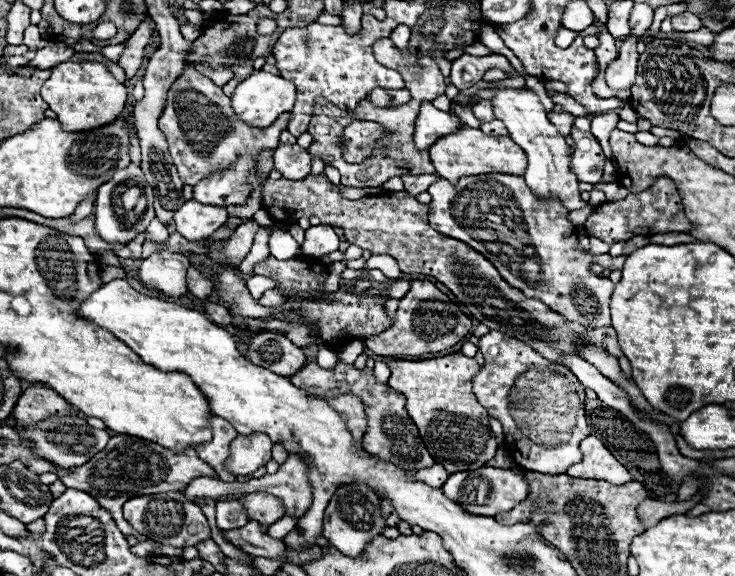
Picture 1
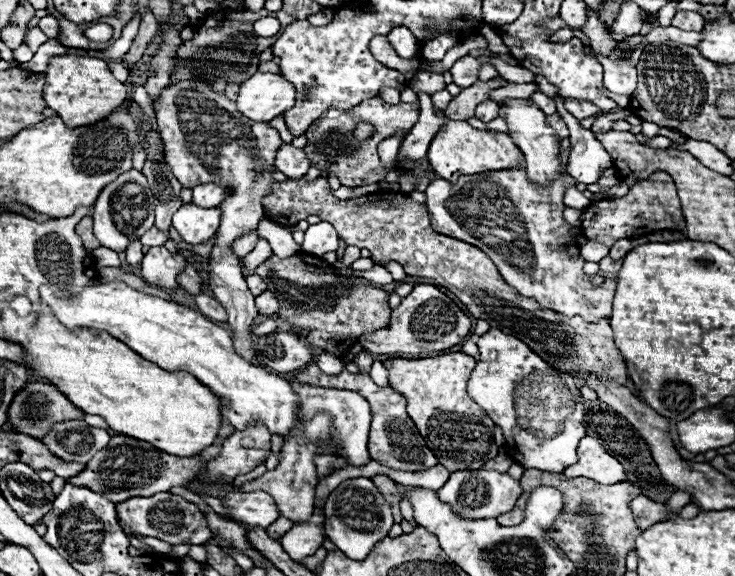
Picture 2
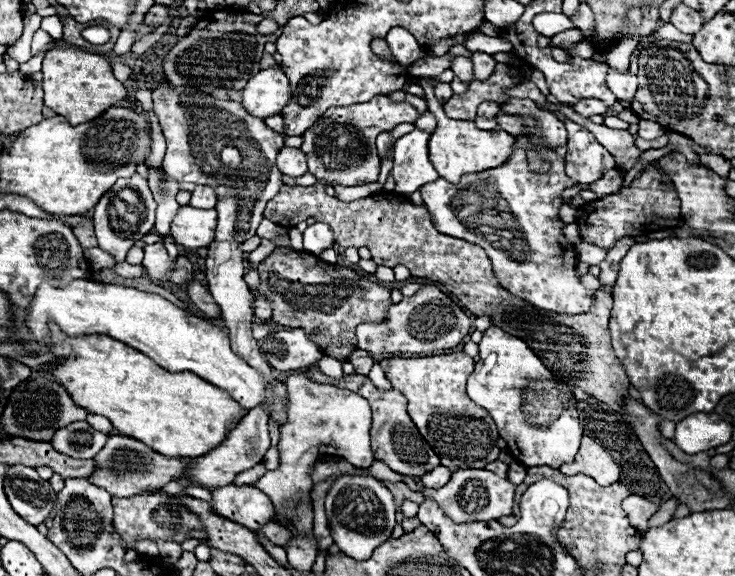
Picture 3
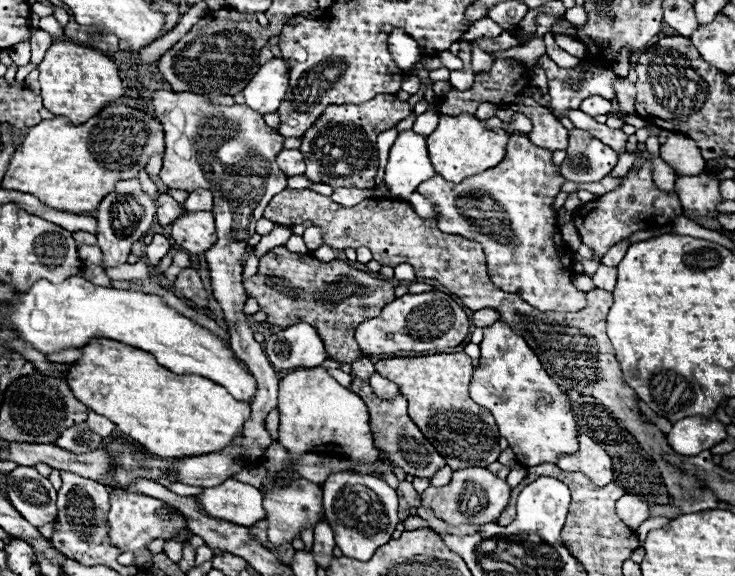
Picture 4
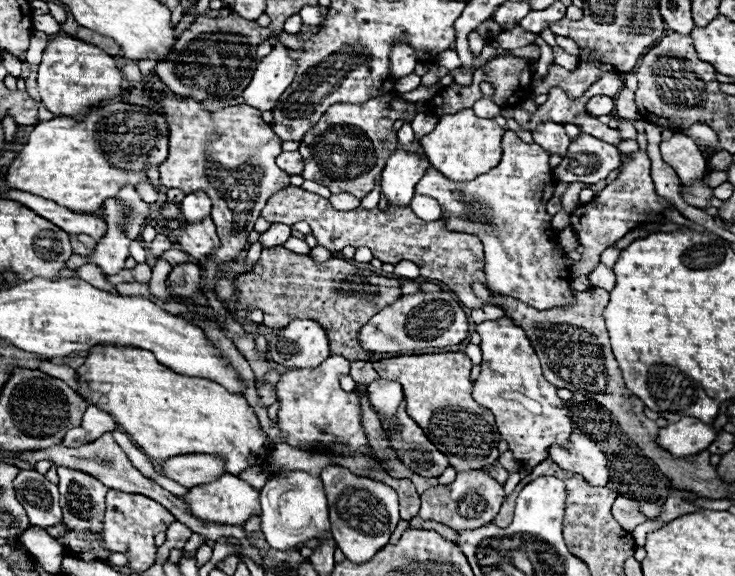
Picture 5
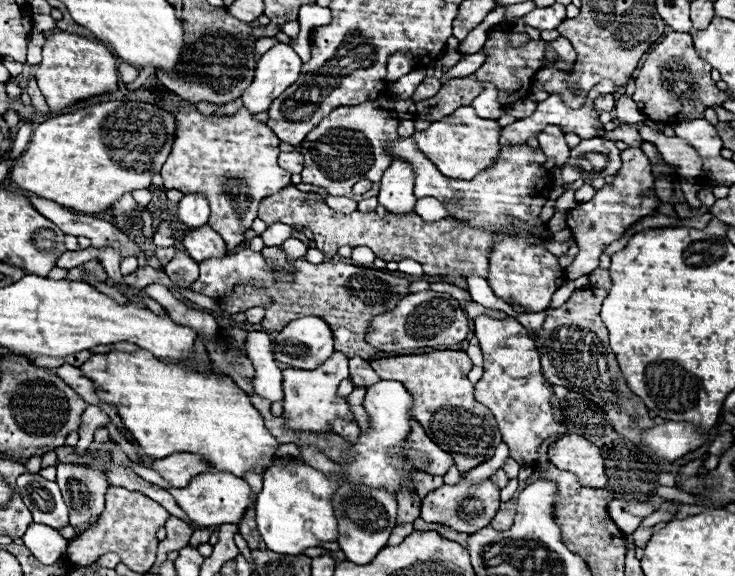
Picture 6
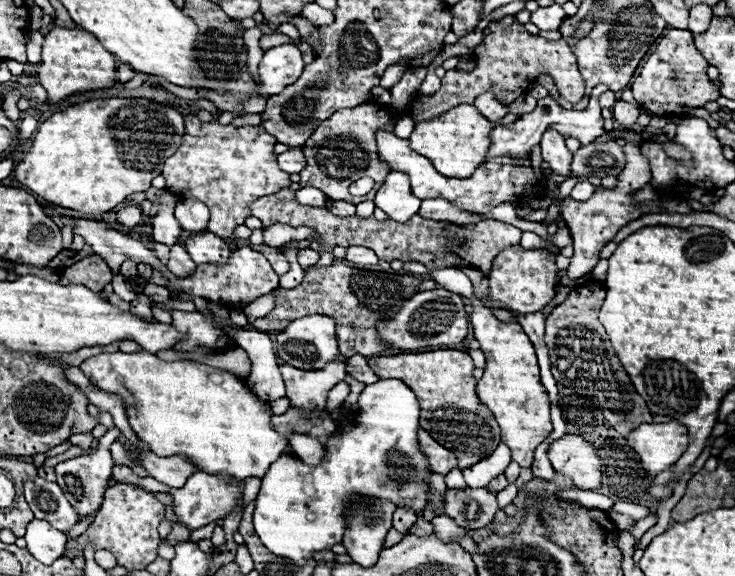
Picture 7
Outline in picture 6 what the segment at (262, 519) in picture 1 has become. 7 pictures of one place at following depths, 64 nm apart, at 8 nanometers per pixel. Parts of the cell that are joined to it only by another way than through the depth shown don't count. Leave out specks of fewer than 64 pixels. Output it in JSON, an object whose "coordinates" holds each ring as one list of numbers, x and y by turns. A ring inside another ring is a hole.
{"coordinates":[[204,472,192,478,186,488,168,488,167,491,176,498,178,506,196,526,220,526,226,522,238,522,244,510,254,504,250,486,230,472]]}

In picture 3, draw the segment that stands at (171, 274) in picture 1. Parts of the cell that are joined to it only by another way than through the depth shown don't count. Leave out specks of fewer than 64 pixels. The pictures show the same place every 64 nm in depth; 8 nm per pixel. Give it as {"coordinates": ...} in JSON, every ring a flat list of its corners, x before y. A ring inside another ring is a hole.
{"coordinates":[[160,240,160,242,156,242,156,244,148,244,148,246,144,246,144,262,142,262,142,266,146,268,146,276,150,278,150,280,160,280,160,282,164,282,164,280,168,280,168,270,172,268,172,262,170,262,170,258,168,258,168,254,166,254,166,246,164,246,164,240]]}

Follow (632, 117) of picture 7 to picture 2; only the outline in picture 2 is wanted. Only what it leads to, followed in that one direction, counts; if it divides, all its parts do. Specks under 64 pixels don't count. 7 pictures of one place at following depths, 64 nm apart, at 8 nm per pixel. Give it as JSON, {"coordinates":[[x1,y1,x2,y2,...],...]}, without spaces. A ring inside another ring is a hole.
{"coordinates":[[596,55,596,58,603,66,605,88,614,94,630,98,636,88,636,68,630,64,630,56,626,56,622,61,612,61,601,55]]}

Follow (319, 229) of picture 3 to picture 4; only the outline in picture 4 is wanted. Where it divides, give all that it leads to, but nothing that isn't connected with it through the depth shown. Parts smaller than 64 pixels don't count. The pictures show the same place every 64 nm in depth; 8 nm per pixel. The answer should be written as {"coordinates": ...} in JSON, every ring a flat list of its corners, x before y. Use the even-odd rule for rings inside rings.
{"coordinates":[[314,226,306,228,302,236,304,236,304,242,306,242,306,246,308,246,310,252,314,252,316,248,320,248,320,246,324,244,324,242,322,242,322,236,320,236,320,230,314,228]]}

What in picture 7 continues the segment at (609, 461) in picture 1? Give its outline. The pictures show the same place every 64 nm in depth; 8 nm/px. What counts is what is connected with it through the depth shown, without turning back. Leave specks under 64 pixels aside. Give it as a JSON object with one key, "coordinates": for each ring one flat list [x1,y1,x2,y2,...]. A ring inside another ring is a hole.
{"coordinates":[[564,434,548,446,548,460,554,470,570,476,576,488,598,490,600,482,600,458,596,450,576,434]]}

